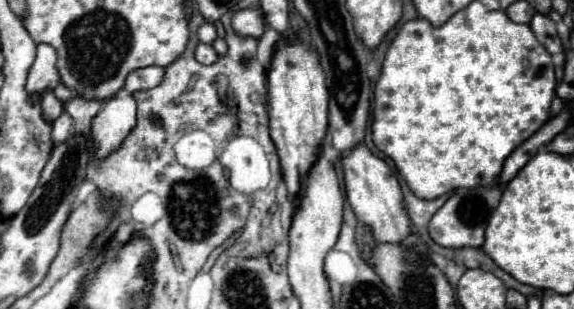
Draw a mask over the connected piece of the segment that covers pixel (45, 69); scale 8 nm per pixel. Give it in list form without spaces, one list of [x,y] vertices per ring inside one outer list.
[[[38,44],[38,56],[30,68],[26,90],[30,94],[42,94],[46,88],[56,88],[60,84],[56,70],[56,50],[46,44]]]

